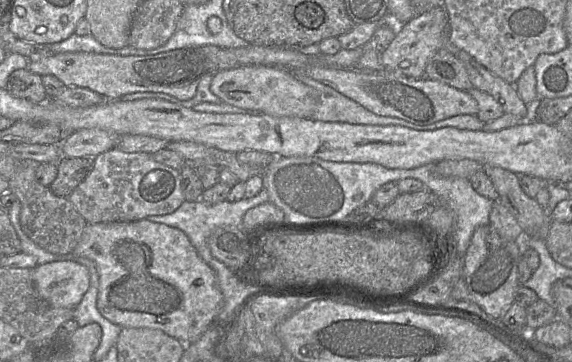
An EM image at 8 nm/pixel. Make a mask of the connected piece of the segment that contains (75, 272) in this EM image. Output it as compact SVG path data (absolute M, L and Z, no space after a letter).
M74 259L37 265L32 276L39 296L54 307L75 308L90 285L88 269Z

